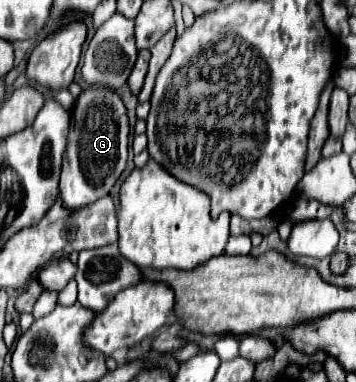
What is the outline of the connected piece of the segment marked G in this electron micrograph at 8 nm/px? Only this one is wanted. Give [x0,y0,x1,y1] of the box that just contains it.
[60,87,130,209]

